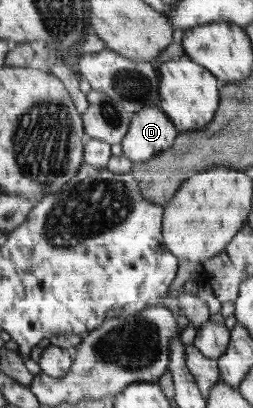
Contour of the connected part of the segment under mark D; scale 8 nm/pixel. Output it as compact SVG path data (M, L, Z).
M161 107L141 109L133 114L129 131L123 139L123 155L133 164L150 162L172 150L179 134L178 128Z

